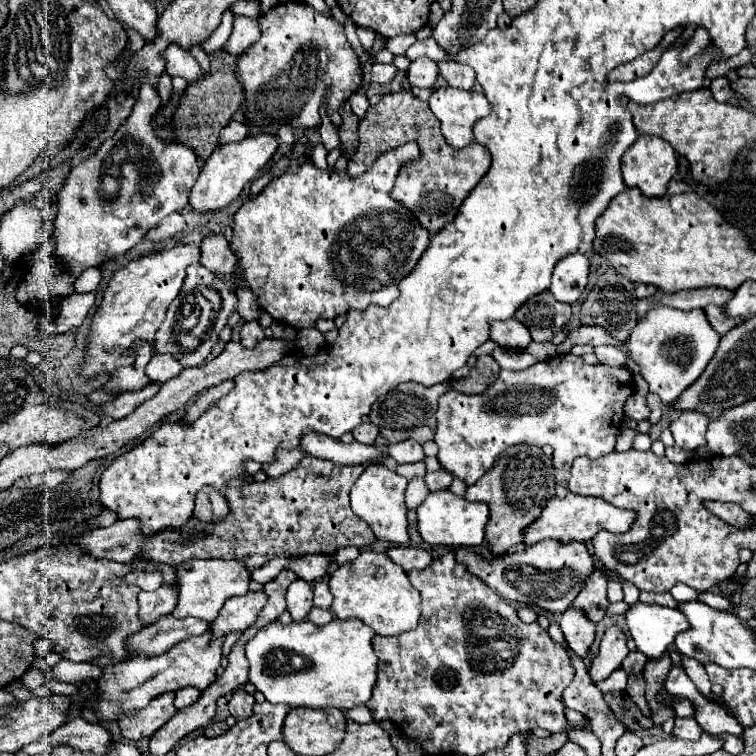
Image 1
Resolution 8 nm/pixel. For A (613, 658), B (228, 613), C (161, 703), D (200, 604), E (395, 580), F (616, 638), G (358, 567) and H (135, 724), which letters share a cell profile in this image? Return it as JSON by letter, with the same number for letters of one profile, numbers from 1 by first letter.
{"A":1,"B":2,"C":3,"D":4,"E":5,"F":1,"G":5,"H":3}

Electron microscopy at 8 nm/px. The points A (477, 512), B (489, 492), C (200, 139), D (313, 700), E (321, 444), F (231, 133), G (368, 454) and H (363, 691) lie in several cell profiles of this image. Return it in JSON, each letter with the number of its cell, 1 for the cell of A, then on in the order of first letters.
{"A":1,"B":2,"C":3,"D":4,"E":5,"F":6,"G":5,"H":4}

